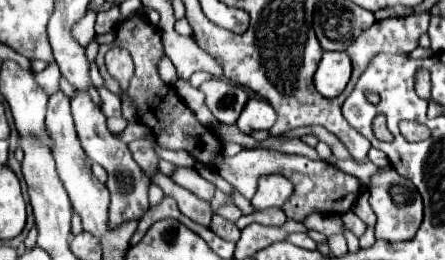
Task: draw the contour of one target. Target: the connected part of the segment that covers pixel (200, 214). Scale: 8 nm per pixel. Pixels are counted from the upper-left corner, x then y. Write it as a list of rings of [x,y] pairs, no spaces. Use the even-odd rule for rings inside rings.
[[[159,171],[153,175],[153,183],[159,185],[165,195],[171,195],[171,197],[177,201],[179,211],[181,211],[183,215],[187,215],[191,221],[195,221],[195,223],[199,223],[199,225],[205,225],[205,227],[211,225],[211,217],[213,217],[215,211],[211,209],[209,201],[199,199],[195,193],[191,193],[191,191],[179,187],[177,183],[173,183],[167,175],[163,175],[163,173],[159,173]]]

